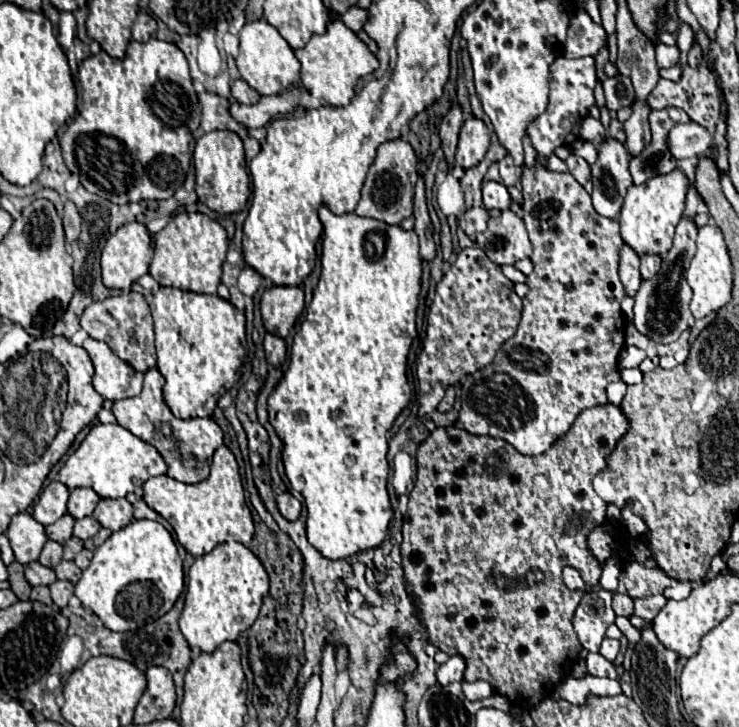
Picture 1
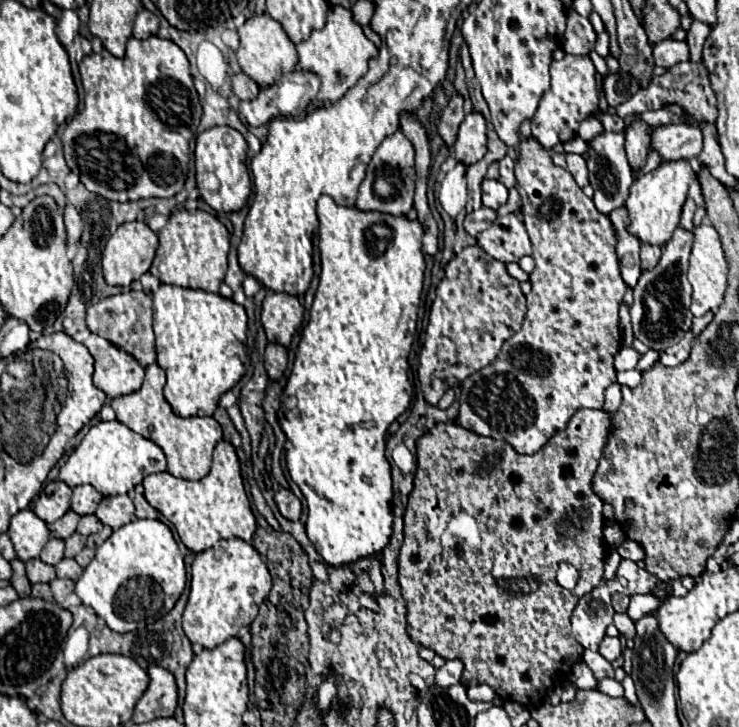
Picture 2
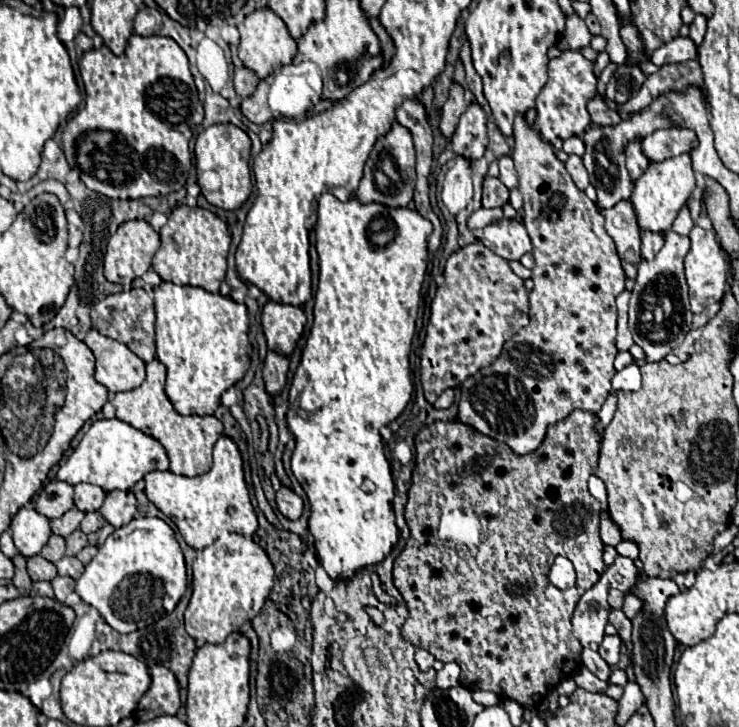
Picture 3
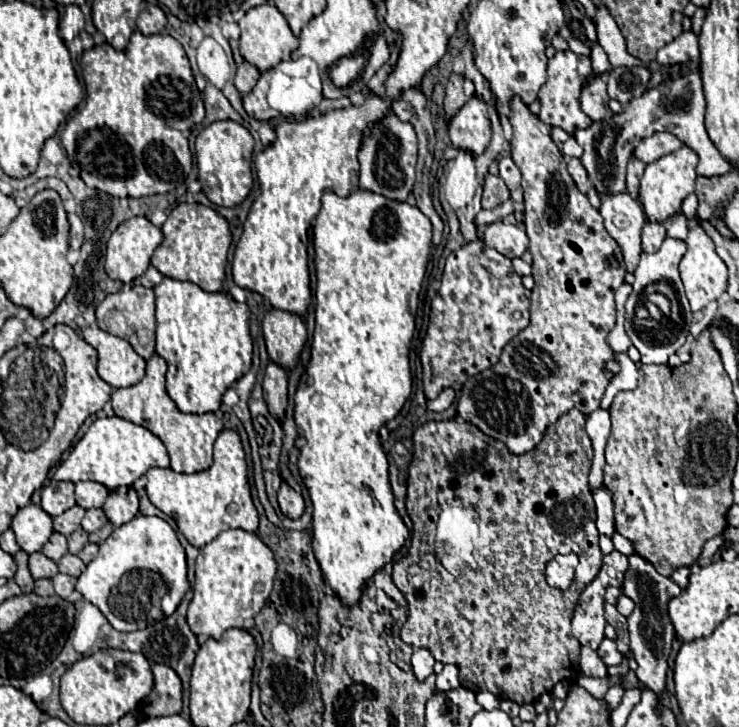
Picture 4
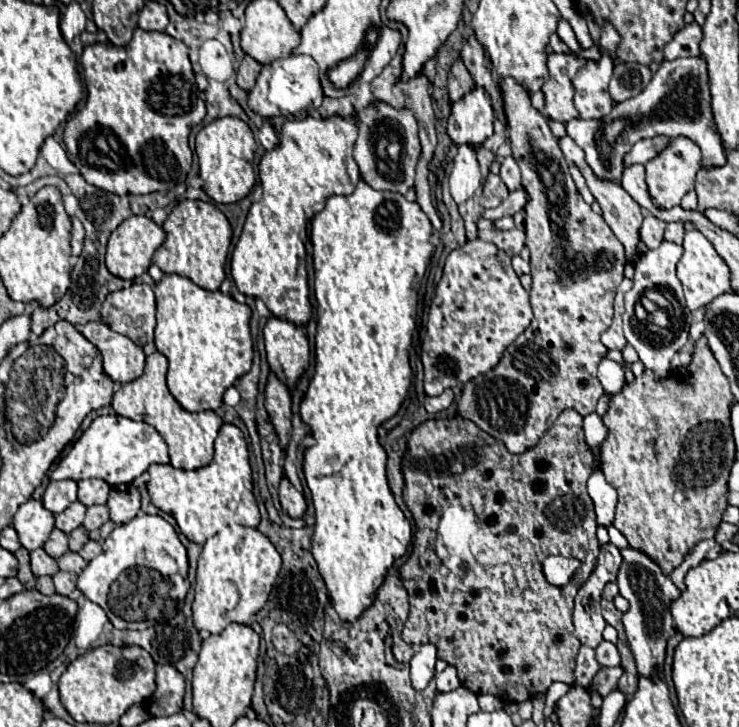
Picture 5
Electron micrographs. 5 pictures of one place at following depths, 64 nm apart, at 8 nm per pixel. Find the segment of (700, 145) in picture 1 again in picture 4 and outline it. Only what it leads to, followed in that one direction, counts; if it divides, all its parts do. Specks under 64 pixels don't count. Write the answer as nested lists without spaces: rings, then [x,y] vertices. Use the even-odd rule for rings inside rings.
[[[658,132],[658,134],[652,134],[650,138],[644,138],[636,146],[634,156],[638,156],[642,162],[650,164],[650,162],[674,152],[674,150],[680,150],[682,146],[684,146],[684,142],[678,136],[674,136],[670,132]]]

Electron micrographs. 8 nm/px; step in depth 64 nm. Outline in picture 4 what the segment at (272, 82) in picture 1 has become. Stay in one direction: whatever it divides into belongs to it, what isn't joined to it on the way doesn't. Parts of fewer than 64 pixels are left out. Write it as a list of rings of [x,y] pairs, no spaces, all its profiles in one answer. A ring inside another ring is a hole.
[[[270,2],[248,10],[240,28],[242,28],[240,54],[242,54],[242,58],[246,62],[250,62],[252,66],[256,66],[260,72],[266,72],[266,70],[278,66],[278,62],[290,60],[292,52],[298,48],[298,38],[292,34],[286,18]]]

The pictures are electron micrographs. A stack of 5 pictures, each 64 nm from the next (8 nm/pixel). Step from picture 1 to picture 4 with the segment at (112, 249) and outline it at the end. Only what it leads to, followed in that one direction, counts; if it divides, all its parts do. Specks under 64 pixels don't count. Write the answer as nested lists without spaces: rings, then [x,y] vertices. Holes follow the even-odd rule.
[[[134,216],[130,220],[122,222],[122,226],[118,226],[118,230],[108,240],[106,266],[104,266],[106,268],[106,274],[112,280],[120,280],[124,284],[130,284],[132,280],[136,280],[138,276],[142,276],[148,270],[152,252],[160,246],[160,242],[162,242],[162,232],[148,218]]]

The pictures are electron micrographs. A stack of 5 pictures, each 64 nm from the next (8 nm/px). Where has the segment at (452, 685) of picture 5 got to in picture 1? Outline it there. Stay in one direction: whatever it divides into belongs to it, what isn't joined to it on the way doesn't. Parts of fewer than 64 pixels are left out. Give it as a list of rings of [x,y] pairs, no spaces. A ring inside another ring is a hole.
[[[450,656],[436,672],[438,676],[438,682],[444,686],[444,684],[450,684],[450,682],[462,682],[464,680],[464,668],[466,668],[466,662],[462,656]]]

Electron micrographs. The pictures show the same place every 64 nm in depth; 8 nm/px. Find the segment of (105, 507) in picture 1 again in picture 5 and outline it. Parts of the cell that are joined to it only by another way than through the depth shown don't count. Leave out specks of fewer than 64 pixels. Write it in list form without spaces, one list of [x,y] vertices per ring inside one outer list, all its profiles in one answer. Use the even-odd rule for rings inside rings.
[[[122,484],[122,486],[114,486],[110,490],[108,502],[106,502],[108,510],[110,510],[110,520],[120,524],[130,522],[138,510],[140,510],[140,492],[136,490],[134,484]]]

